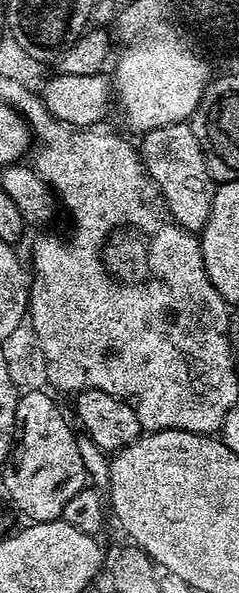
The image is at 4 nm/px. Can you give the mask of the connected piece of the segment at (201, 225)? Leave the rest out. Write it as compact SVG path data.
M188 122L160 127L154 131L144 132L142 143L139 143L141 162L145 165L145 174L161 190L165 203L169 206L168 214L174 223L185 230L200 233L207 225L211 213L213 188L215 182L208 171L203 149L195 137Z

